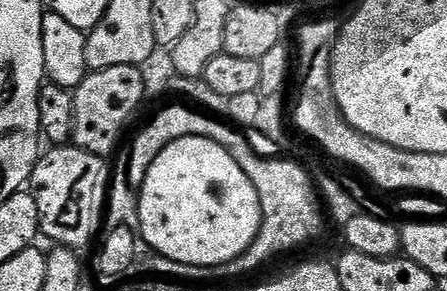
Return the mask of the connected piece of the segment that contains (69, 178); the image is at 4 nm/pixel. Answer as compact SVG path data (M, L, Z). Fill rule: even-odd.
M56 145L48 150L36 160L30 180L30 190L38 205L40 230L43 238L53 239L53 244L81 249L95 235L97 238L101 230L110 194L110 167L101 156L75 145Z

